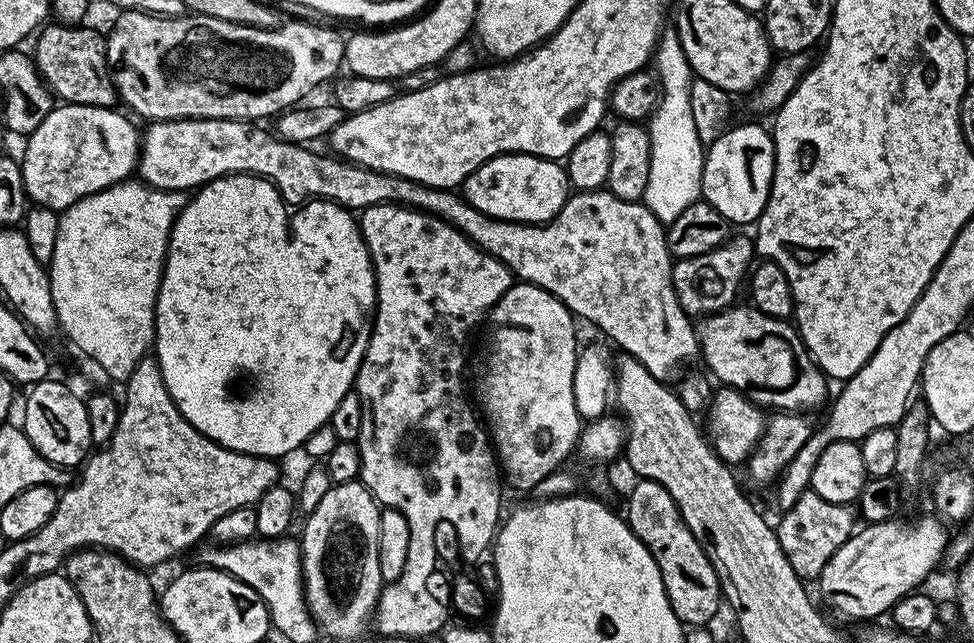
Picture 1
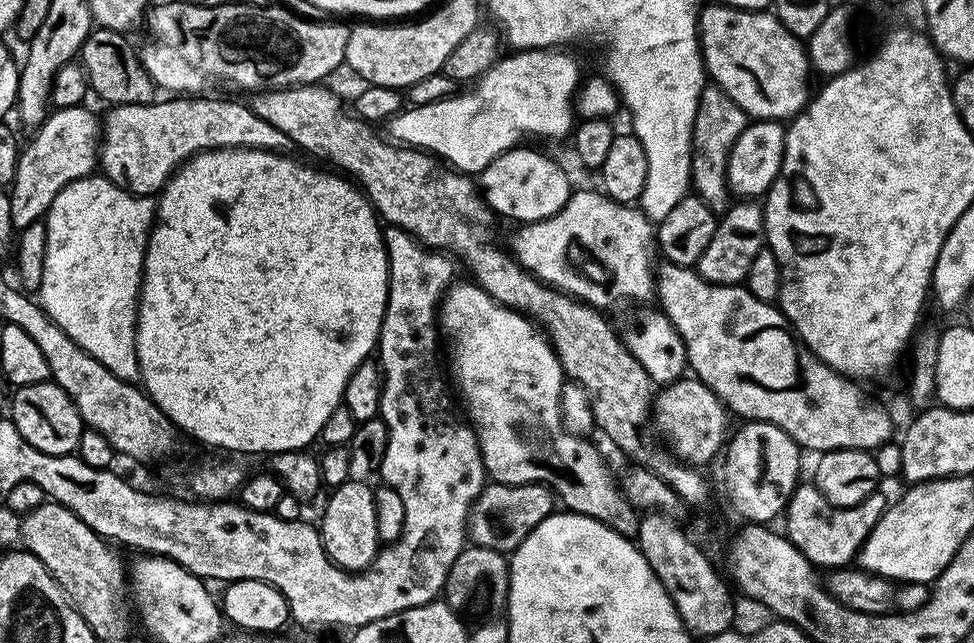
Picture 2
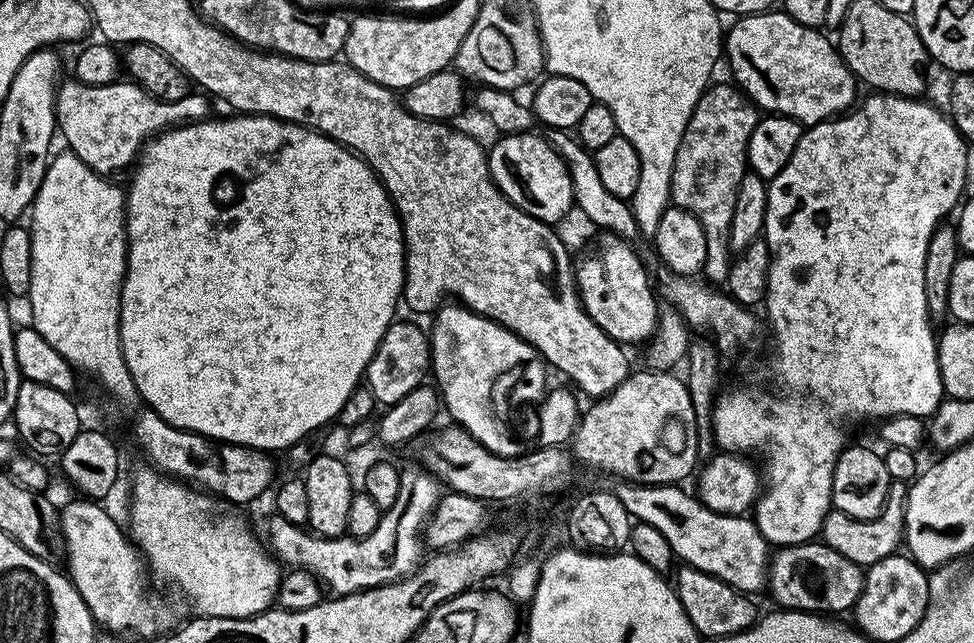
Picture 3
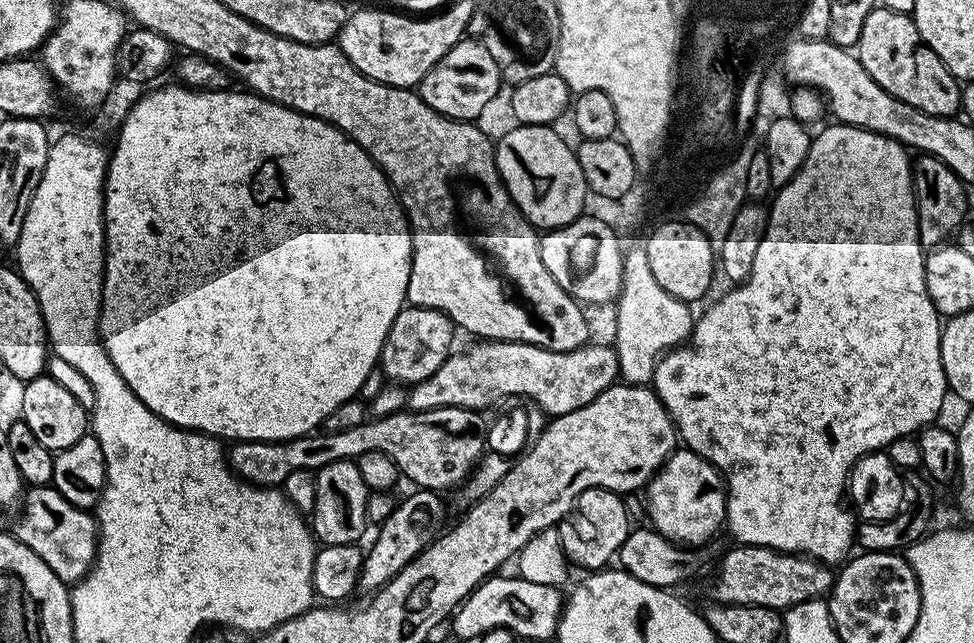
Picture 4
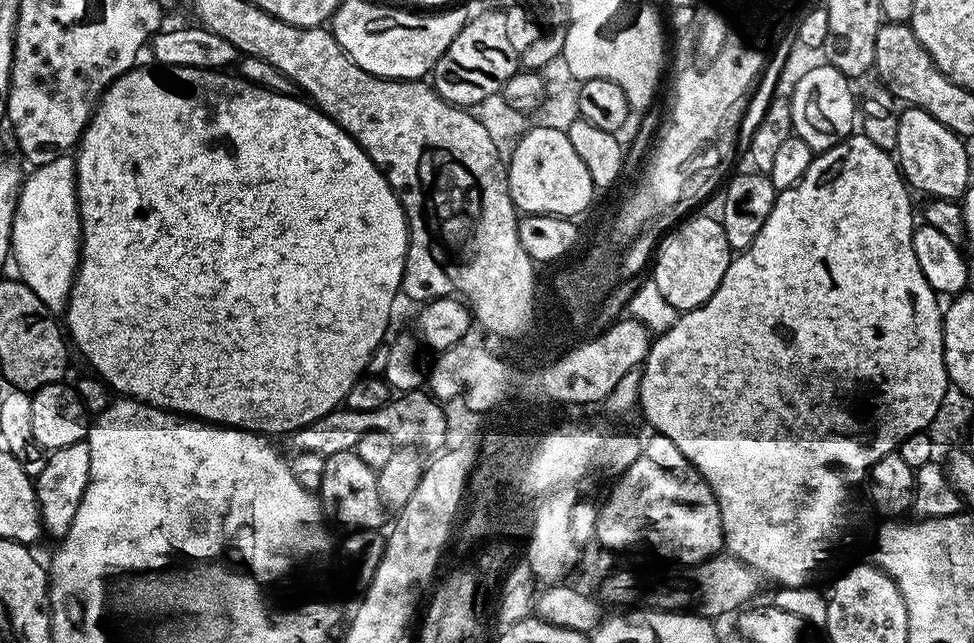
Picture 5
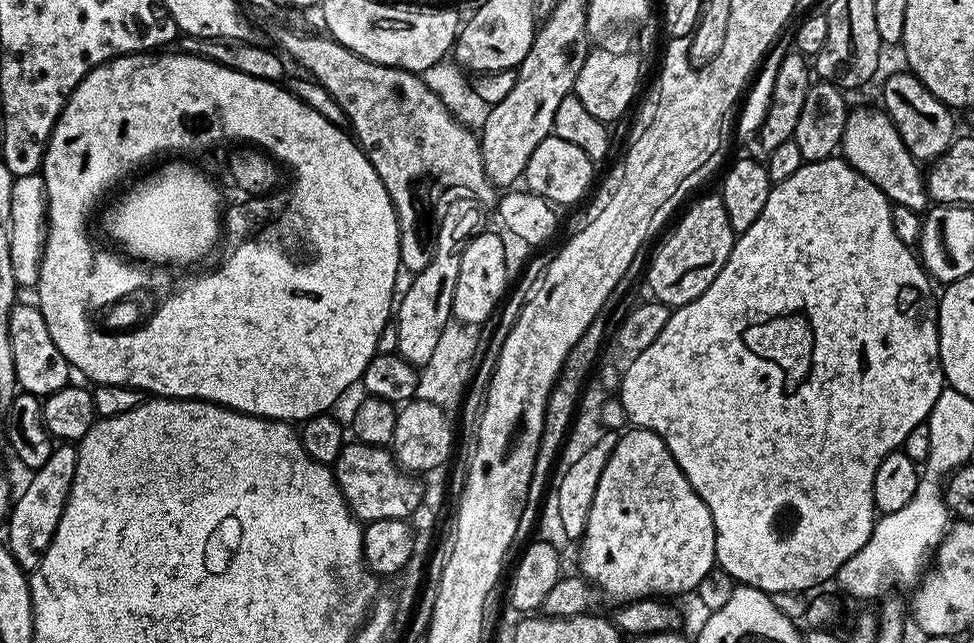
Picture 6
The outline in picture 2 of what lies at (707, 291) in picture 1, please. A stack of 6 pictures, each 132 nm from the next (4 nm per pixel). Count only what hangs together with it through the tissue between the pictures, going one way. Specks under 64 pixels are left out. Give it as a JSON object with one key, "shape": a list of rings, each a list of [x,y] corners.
{"shape":[[[744,198],[736,203],[717,219],[714,238],[710,238],[710,246],[702,250],[694,265],[696,273],[711,284],[743,285],[750,274],[750,266],[754,266],[754,258],[758,258],[766,246],[763,207],[752,198]]]}

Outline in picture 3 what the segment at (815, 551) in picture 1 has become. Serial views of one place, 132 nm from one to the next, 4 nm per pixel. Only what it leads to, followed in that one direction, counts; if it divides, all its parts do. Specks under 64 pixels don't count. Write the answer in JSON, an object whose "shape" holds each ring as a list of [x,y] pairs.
{"shape":[[[893,480],[892,485],[888,488],[884,508],[877,516],[869,520],[855,520],[850,518],[850,514],[829,510],[820,526],[819,539],[826,546],[838,550],[842,558],[850,558],[850,562],[859,564],[861,568],[867,570],[872,564],[893,555],[901,547],[904,539],[904,515],[906,514],[908,490],[909,485],[905,481]]]}

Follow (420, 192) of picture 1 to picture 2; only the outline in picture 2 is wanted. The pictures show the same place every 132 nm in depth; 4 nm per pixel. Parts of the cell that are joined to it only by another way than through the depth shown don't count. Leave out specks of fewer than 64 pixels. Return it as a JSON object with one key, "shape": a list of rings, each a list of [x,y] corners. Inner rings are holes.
{"shape":[[[180,94],[175,98],[157,99],[151,104],[118,104],[107,109],[108,113],[102,116],[102,143],[98,148],[98,168],[103,175],[109,180],[113,180],[122,190],[133,192],[136,196],[155,197],[157,193],[163,189],[168,183],[168,179],[172,177],[180,165],[185,164],[191,156],[196,156],[200,152],[212,152],[215,148],[253,148],[254,150],[266,150],[267,152],[279,152],[288,154],[293,151],[294,145],[290,138],[286,138],[286,134],[282,134],[282,130],[277,130],[275,126],[270,126],[270,122],[266,122],[266,118],[258,118],[258,114],[254,114],[254,110],[247,103],[244,104],[240,100],[215,100],[212,94]],[[573,191],[567,202],[550,218],[533,220],[519,225],[512,236],[511,255],[530,275],[541,280],[549,288],[556,288],[583,304],[597,310],[609,310],[624,304],[627,300],[652,300],[656,290],[652,255],[657,255],[658,241],[653,221],[649,220],[639,207],[619,204],[604,195],[603,191]]]}

